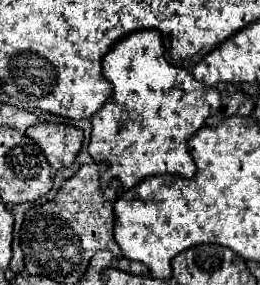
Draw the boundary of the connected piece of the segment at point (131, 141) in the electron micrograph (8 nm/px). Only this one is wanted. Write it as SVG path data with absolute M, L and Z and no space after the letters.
M154 29L134 31L114 43L114 47L102 61L102 73L114 85L114 93L92 117L92 139L88 145L92 159L96 159L96 163L106 163L110 179L118 179L122 183L122 189L130 189L144 177L158 173L194 177L196 163L188 153L188 139L204 125L204 121L212 113L212 107L216 107L218 111L220 93L216 89L202 87L202 83L198 83L186 69L168 65L168 61L164 59L162 35Z

